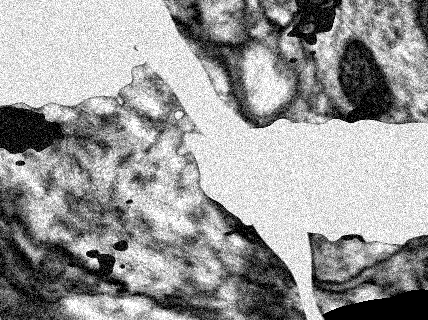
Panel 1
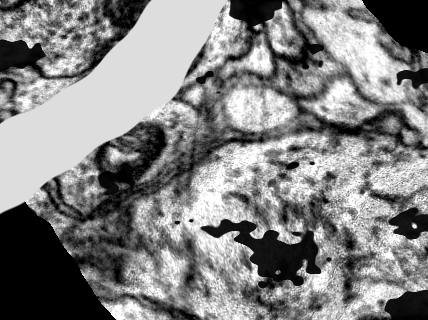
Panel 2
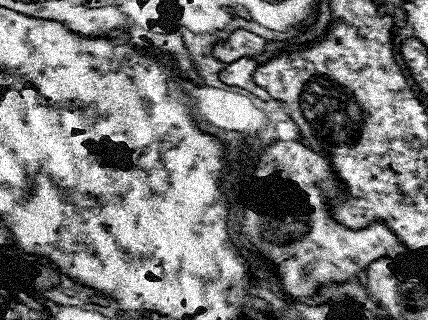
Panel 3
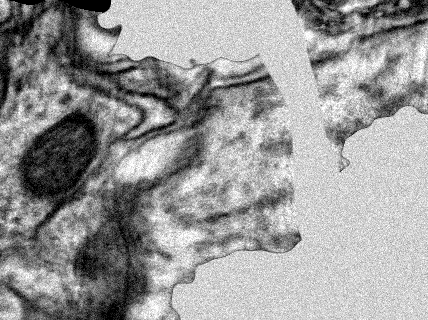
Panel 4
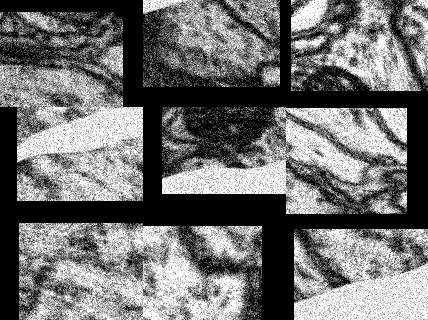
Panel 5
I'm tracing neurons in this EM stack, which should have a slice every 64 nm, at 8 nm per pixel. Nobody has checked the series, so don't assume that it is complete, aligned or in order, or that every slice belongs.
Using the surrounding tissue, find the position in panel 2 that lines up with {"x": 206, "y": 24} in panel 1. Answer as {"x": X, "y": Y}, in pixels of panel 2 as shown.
{"x": 356, "y": 121}

